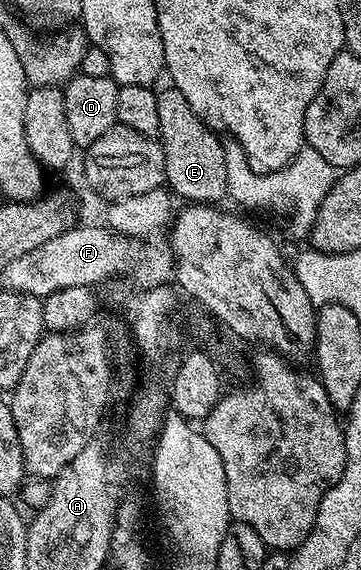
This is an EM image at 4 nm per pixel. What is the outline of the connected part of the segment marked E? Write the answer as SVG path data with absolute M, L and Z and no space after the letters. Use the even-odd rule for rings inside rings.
M165 86L156 92L158 98L158 130L159 142L162 146L162 154L166 162L164 178L167 187L171 189L177 197L180 196L184 202L194 204L210 204L213 206L221 203L220 199L228 196L228 187L226 186L226 154L221 137L213 129L209 128L204 121L190 110L190 102L186 102L186 97L176 88Z

